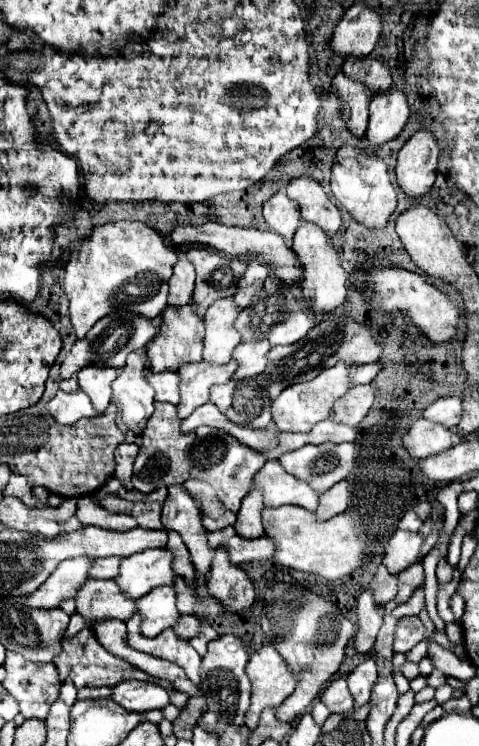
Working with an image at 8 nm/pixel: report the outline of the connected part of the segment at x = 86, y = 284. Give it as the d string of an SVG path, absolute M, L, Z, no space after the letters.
M114 222L96 226L90 240L82 242L78 258L70 258L64 274L64 292L70 302L70 322L78 338L112 312L134 312L142 318L156 318L168 296L168 280L176 252L162 242L162 236L142 222Z

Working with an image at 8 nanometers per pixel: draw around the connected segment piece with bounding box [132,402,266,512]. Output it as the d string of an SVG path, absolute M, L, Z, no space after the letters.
M156 402L156 412L148 420L148 426L142 434L142 446L134 462L132 486L142 494L150 494L162 486L174 486L194 478L208 482L216 490L220 502L228 510L238 512L242 498L252 490L256 472L264 464L266 456L262 452L242 446L234 436L222 430L200 426L196 432L182 434L176 406Z

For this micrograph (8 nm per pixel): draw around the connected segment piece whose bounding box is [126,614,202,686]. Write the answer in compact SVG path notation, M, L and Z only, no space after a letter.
M134 614L126 624L128 624L128 644L132 648L178 664L180 668L184 668L188 680L198 686L198 682L200 682L198 672L200 672L202 658L186 640L180 640L174 634L174 630L166 630L164 634L158 634L152 640L144 638L140 634L140 616L138 614Z

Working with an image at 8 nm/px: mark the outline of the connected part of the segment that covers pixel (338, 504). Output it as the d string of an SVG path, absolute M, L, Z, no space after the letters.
M338 482L336 486L332 486L330 490L326 490L320 500L318 500L318 508L316 508L316 520L324 522L336 514L342 514L348 506L350 506L352 498L350 498L350 486L348 482Z

